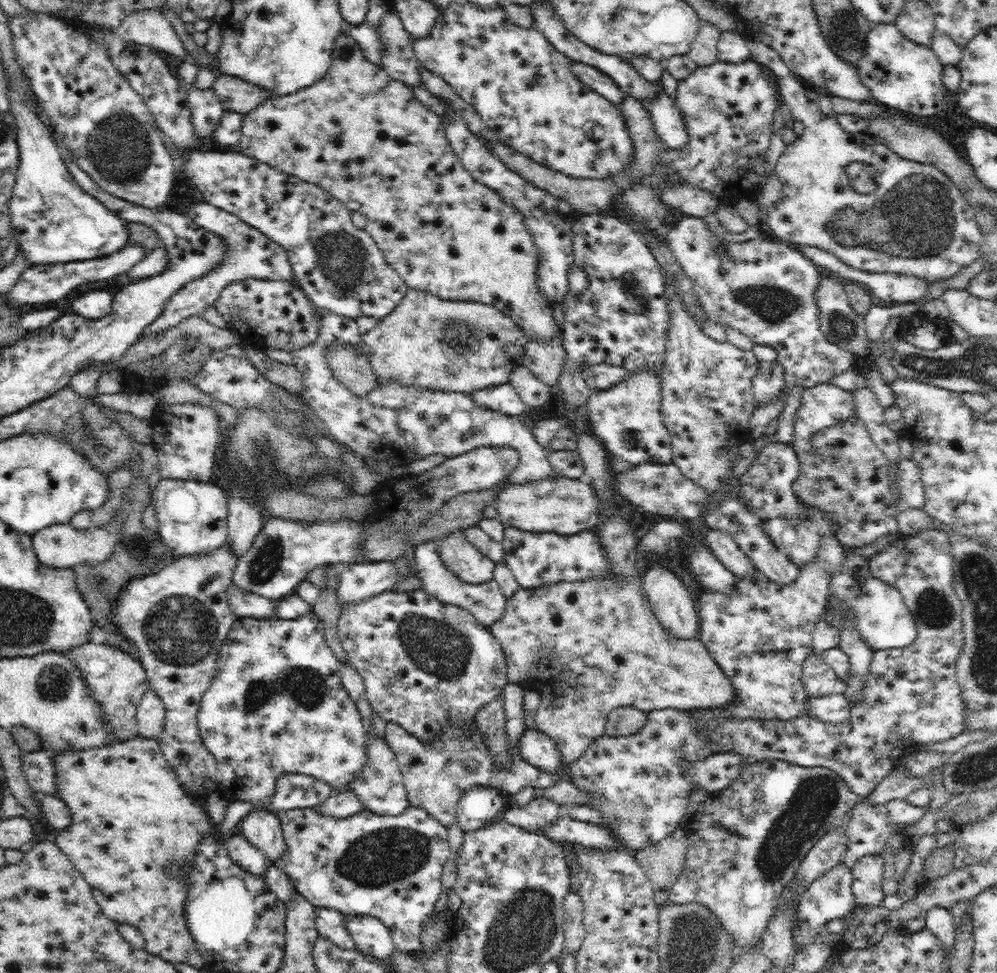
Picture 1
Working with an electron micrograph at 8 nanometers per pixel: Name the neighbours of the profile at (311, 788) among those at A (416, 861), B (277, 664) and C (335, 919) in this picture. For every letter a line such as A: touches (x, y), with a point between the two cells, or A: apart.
A: touches (295, 808)
B: touches (297, 773)
C: apart

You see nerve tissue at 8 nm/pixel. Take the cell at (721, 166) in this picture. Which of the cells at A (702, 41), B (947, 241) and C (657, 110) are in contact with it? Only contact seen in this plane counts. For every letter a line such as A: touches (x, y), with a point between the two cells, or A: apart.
A: touches (707, 65)
B: touches (770, 73)
C: touches (685, 130)

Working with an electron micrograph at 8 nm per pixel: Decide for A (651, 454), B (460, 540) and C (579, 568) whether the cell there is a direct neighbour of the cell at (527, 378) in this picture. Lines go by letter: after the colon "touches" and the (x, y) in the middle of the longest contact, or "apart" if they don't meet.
A: apart
B: apart
C: apart

